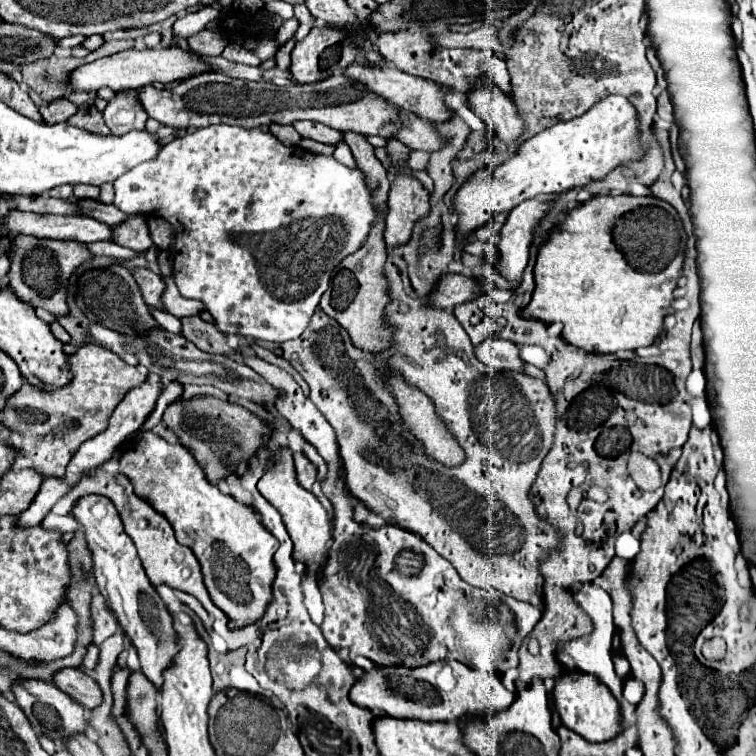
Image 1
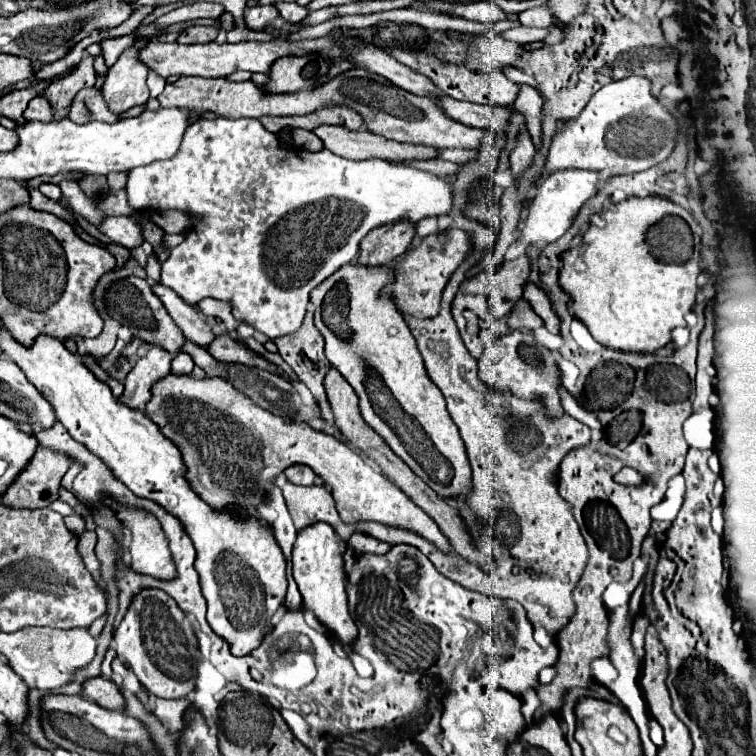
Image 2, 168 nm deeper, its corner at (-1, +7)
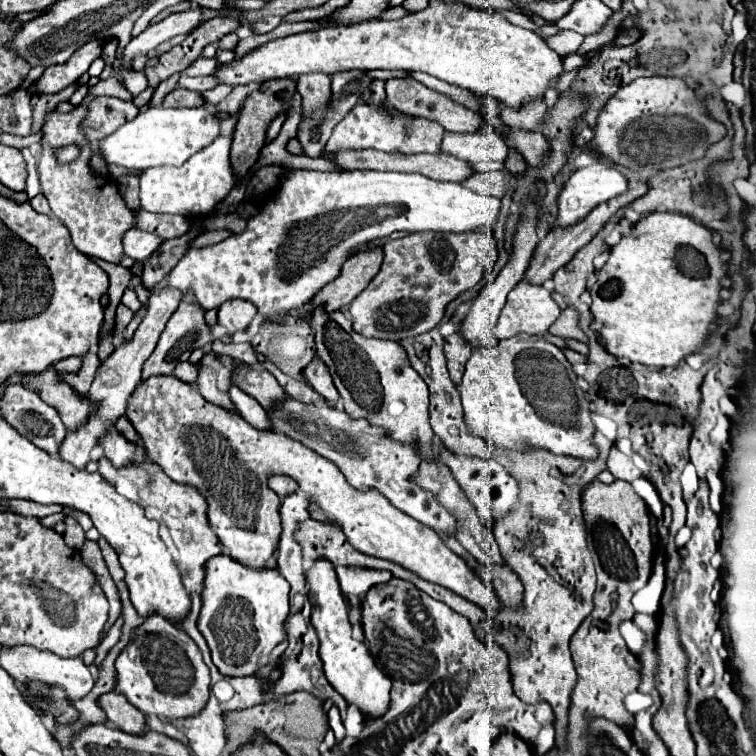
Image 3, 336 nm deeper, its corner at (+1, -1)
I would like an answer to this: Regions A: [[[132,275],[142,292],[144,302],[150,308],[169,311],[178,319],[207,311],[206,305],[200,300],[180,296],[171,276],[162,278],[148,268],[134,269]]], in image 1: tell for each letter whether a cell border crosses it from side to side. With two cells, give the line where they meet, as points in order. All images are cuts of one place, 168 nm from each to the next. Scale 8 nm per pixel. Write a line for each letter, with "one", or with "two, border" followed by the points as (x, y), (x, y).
A: two, border (165, 278), (165, 289), (161, 295), (161, 300), (168, 310)

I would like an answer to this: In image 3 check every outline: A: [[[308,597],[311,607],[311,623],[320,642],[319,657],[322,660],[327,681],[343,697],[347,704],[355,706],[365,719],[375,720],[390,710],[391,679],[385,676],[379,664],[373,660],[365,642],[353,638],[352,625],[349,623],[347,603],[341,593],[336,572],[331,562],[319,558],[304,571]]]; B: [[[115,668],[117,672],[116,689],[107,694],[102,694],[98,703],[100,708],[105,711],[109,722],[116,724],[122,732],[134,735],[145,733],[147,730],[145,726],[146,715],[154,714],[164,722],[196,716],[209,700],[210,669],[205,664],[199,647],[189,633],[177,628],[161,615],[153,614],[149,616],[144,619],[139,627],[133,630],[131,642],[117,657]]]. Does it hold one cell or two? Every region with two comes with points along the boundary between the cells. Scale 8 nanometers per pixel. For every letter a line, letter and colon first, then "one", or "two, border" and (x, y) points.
A: one
B: two, border (115, 690), (130, 702), (145, 715)

